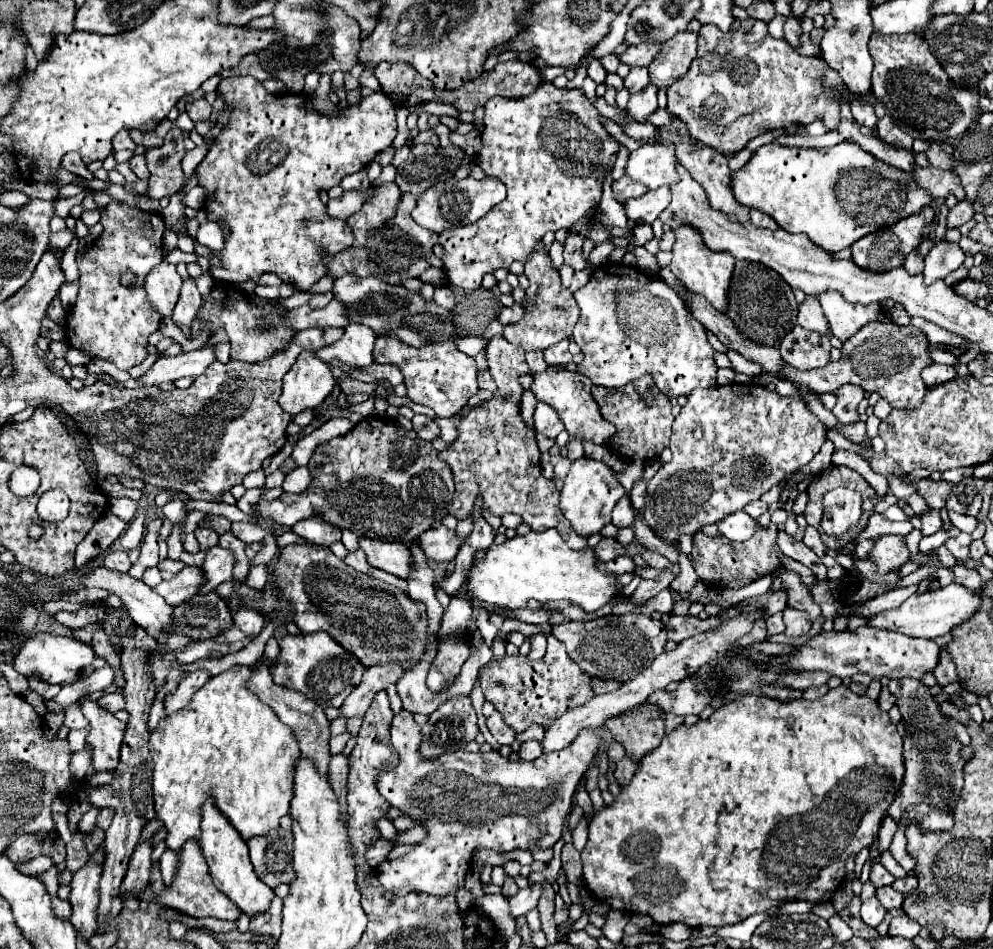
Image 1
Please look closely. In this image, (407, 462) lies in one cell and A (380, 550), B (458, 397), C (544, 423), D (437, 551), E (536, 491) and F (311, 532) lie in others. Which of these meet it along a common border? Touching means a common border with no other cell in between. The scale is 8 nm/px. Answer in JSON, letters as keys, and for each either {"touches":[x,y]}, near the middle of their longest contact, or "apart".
{"A":{"touches":[384,541]},"B":"apart","C":"apart","D":{"touches":[424,531]},"E":{"touches":[452,478]},"F":{"touches":[321,519]}}

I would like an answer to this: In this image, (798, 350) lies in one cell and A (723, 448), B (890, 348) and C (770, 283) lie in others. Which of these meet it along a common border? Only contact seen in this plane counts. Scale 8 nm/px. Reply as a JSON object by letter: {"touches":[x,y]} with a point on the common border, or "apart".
{"A":"apart","B":{"touches":[806,369]},"C":{"touches":[785,335]}}

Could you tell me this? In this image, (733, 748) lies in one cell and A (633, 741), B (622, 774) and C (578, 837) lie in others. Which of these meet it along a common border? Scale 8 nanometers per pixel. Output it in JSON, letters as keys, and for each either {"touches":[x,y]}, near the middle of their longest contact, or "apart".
{"A":{"touches":[653,749]},"B":{"touches":[633,775]},"C":{"touches":[587,836]}}

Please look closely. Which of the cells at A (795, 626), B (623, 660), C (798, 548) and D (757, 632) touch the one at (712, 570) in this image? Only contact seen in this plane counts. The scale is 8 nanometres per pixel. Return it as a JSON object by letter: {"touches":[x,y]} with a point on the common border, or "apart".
{"A":"apart","B":"apart","C":{"touches":[776,539]},"D":"apart"}

